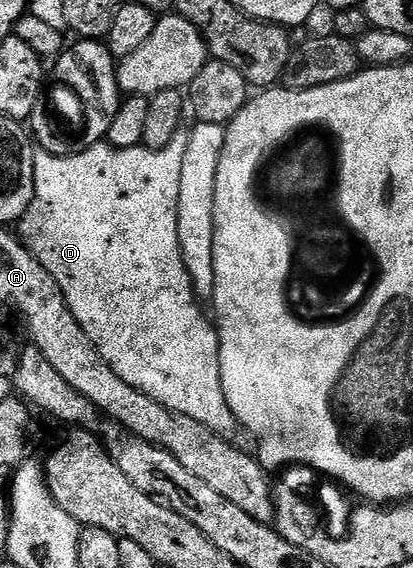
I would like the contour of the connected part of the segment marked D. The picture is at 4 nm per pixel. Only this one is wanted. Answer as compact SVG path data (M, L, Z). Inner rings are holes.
M180 128L169 144L160 150L148 150L140 144L133 148L117 148L110 144L90 146L79 154L57 156L42 148L35 151L35 195L25 212L25 216L17 223L17 234L24 246L31 251L44 268L57 280L77 324L81 324L83 331L89 336L94 346L99 347L99 355L108 362L133 388L145 392L157 404L169 408L178 414L189 416L201 424L212 428L222 428L224 431L236 429L235 413L229 408L225 400L225 392L221 384L221 368L219 367L219 331L213 325L212 319L203 315L200 299L191 284L191 277L185 268L185 260L181 256L181 244L177 236L177 196L181 188L181 164L185 164L185 152L189 148L190 129Z

